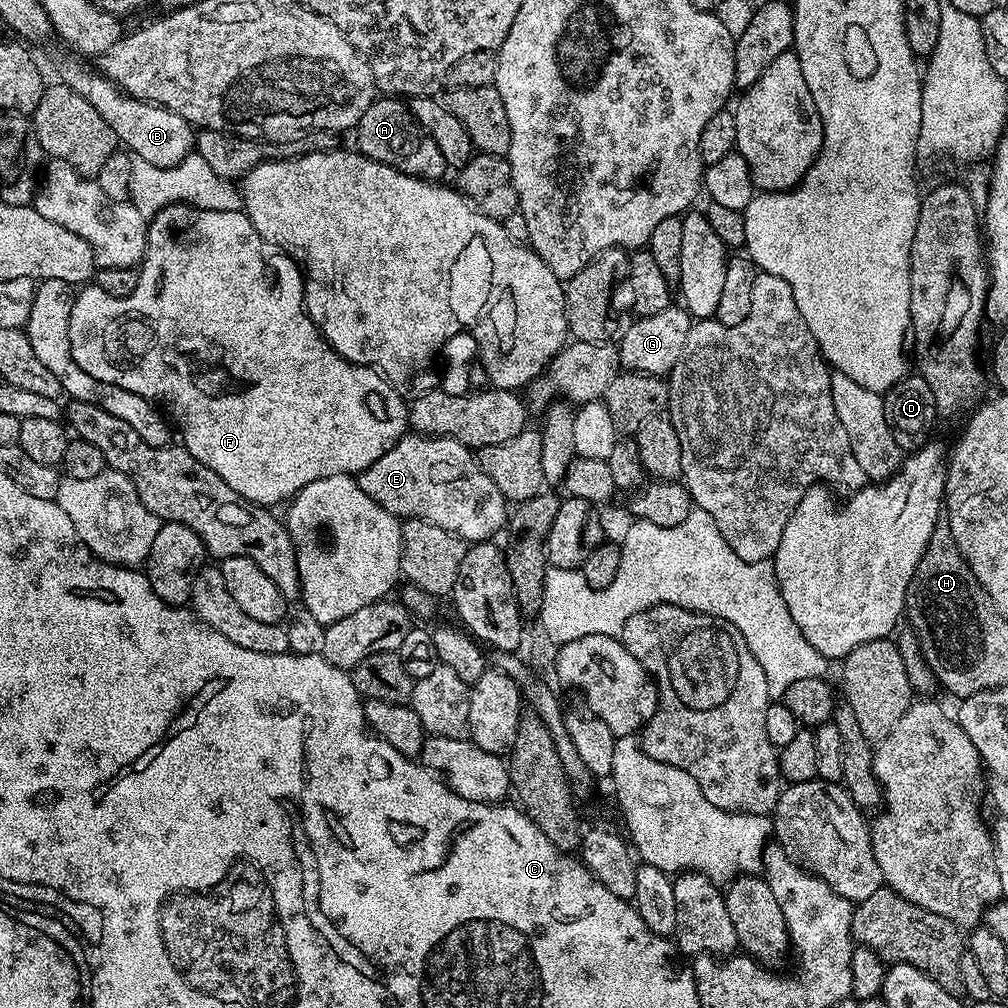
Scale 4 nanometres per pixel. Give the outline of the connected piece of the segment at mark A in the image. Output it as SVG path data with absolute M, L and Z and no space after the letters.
M387 94L372 101L372 104L362 114L354 129L356 135L355 147L361 156L374 162L382 162L394 170L419 180L440 182L445 179L444 172L449 171L442 150L438 150L438 142L414 118L411 107L403 99Z

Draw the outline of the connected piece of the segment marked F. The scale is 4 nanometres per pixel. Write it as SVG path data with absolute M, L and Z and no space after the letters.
M167 206L156 216L148 220L148 237L144 258L138 265L140 277L134 294L126 298L110 298L94 282L81 287L75 293L70 310L70 354L90 378L98 378L102 382L110 382L114 386L122 386L122 390L130 390L142 398L151 400L170 417L175 431L182 439L182 446L202 466L214 470L230 490L234 490L251 504L261 506L283 505L291 501L310 482L318 482L318 478L326 478L334 474L350 476L366 471L386 450L390 450L409 431L409 405L399 391L393 388L375 368L364 364L355 364L342 358L328 345L313 320L308 317L308 309L304 307L304 276L299 263L291 260L284 250L272 250L266 247L264 239L254 230L247 214L239 212L223 213L222 210L204 211L189 206Z

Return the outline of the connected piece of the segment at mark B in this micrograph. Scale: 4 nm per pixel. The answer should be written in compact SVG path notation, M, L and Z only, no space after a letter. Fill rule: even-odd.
M72 58L60 68L59 83L65 84L76 94L82 95L94 110L101 115L110 130L114 131L117 141L133 155L143 158L153 166L172 167L179 165L195 147L195 129L181 115L160 104L152 104L147 100L134 99L128 93L121 91L106 79L95 67L84 68L85 61Z

